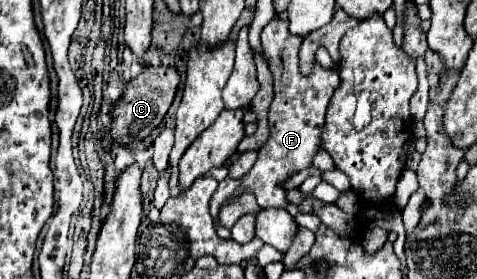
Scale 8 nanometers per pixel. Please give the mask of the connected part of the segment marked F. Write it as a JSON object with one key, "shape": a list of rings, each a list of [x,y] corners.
{"shape":[[[272,18],[264,30],[262,30],[262,48],[266,58],[270,60],[270,72],[274,76],[274,100],[268,110],[268,124],[270,124],[270,138],[268,142],[258,150],[256,164],[252,170],[240,178],[232,180],[226,178],[218,184],[212,200],[210,200],[210,214],[214,224],[220,224],[219,210],[222,200],[226,200],[238,186],[248,188],[260,208],[284,208],[286,206],[286,192],[284,188],[278,186],[278,182],[286,182],[288,174],[300,172],[310,168],[314,154],[318,152],[318,134],[322,132],[324,118],[326,118],[326,108],[330,104],[330,98],[338,86],[338,74],[334,68],[326,70],[318,64],[314,64],[314,70],[310,76],[302,76],[298,70],[298,48],[300,48],[302,38],[292,36],[288,32],[288,22],[284,18]]]}

